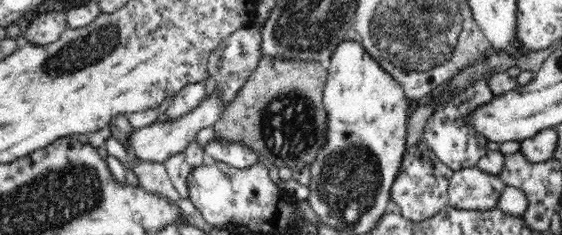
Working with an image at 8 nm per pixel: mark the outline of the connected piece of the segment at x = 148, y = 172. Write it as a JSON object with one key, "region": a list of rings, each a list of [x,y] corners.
{"region":[[[129,158],[128,162],[130,168],[127,169],[137,176],[139,185],[147,191],[167,195],[168,200],[175,203],[180,199],[179,192],[175,189],[164,164],[134,158]]]}

